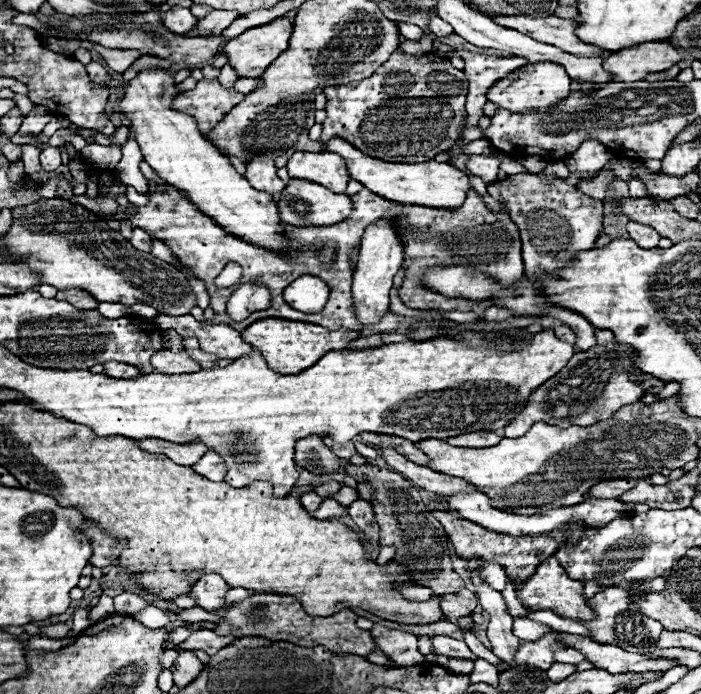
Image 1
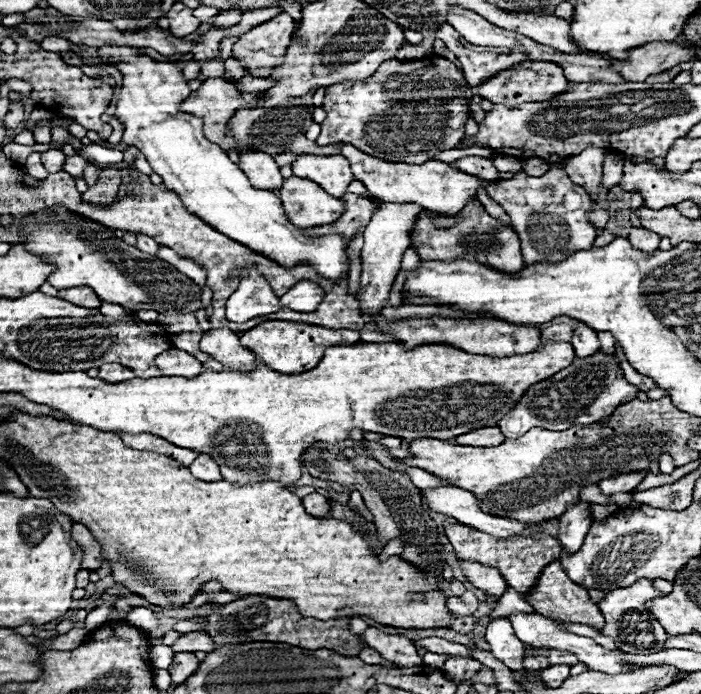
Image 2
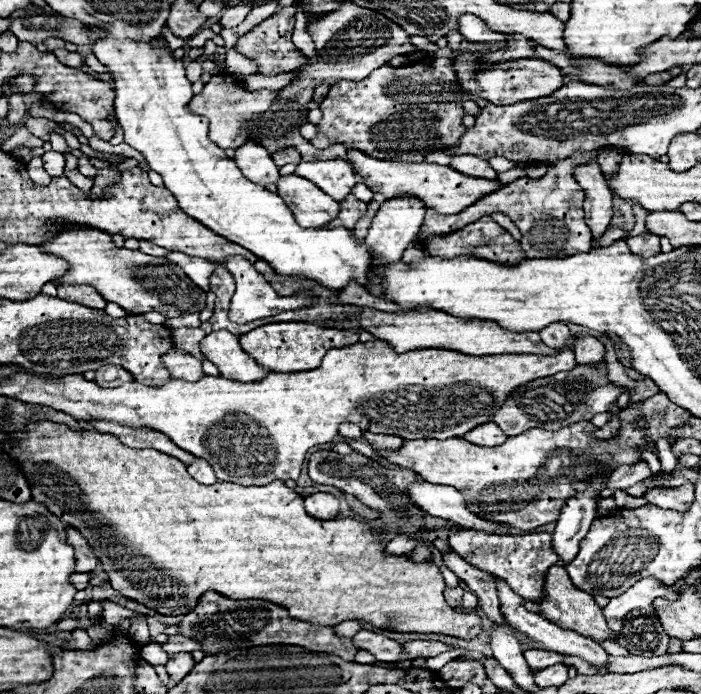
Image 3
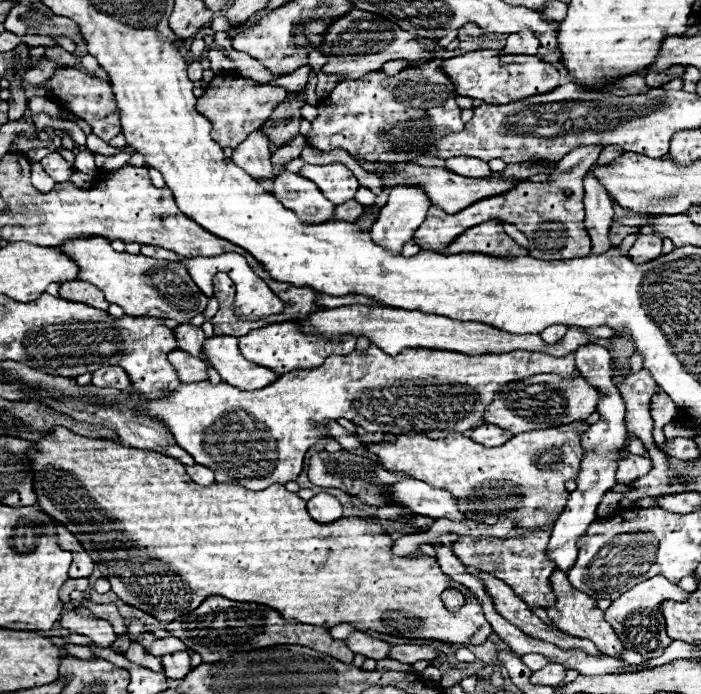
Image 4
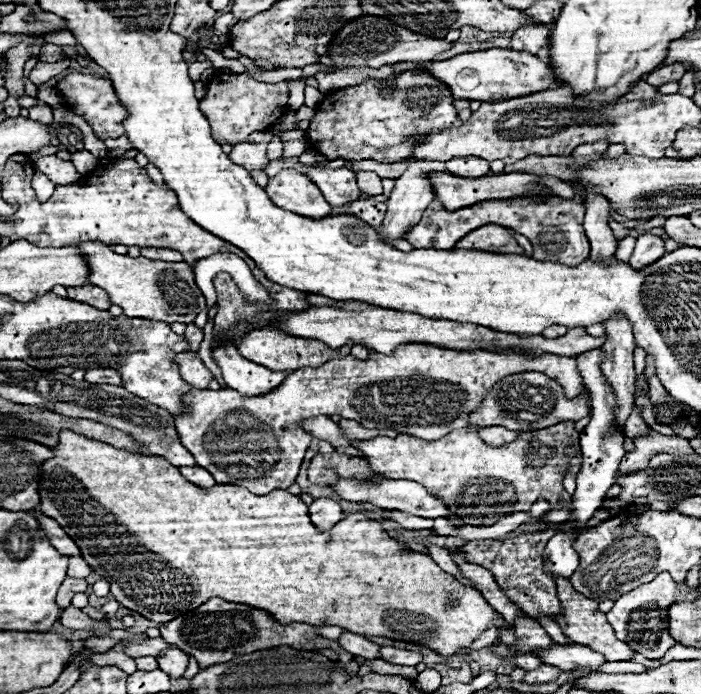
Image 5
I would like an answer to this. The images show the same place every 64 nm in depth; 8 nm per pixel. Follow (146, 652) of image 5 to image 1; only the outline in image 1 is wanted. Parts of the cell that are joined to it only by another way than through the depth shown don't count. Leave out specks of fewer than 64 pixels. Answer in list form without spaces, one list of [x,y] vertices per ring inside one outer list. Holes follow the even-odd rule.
[[[198,630],[192,636],[188,636],[178,648],[180,650],[204,650],[210,656],[228,646],[234,640],[234,636],[218,636],[212,630]]]

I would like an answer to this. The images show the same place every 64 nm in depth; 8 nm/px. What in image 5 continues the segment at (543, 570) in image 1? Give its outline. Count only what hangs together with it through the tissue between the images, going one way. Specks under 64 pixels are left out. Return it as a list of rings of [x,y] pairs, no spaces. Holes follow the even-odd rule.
[[[562,576],[556,578],[556,590],[558,590],[560,604],[562,604],[562,614],[556,616],[556,622],[560,624],[562,632],[564,632],[570,640],[574,640],[576,644],[588,646],[588,648],[592,648],[594,652],[604,654],[604,658],[606,658],[608,662],[620,662],[620,660],[630,660],[630,658],[632,658],[634,650],[628,648],[628,646],[624,646],[624,642],[616,638],[612,626],[606,622],[606,614],[598,610],[598,602],[594,602],[594,600],[586,598],[584,594],[576,592],[576,590],[572,588],[570,580],[568,580],[568,578],[562,578]]]

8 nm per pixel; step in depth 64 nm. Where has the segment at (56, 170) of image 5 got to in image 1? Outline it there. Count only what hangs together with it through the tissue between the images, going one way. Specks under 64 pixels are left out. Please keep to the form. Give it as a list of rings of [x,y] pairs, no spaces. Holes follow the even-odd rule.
[[[44,148],[42,152],[40,152],[40,166],[44,168],[44,170],[48,170],[48,172],[52,172],[52,170],[56,170],[58,166],[60,166],[62,162],[60,162],[60,150],[58,148]]]

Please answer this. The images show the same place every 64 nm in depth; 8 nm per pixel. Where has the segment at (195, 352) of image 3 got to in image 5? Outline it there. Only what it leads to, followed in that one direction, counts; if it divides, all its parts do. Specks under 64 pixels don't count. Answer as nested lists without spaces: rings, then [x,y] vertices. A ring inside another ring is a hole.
[[[188,324],[188,326],[186,326],[186,332],[184,332],[184,338],[186,338],[186,342],[188,342],[188,350],[190,350],[190,352],[198,352],[198,346],[200,346],[200,342],[202,342],[202,330],[196,328],[194,324]]]

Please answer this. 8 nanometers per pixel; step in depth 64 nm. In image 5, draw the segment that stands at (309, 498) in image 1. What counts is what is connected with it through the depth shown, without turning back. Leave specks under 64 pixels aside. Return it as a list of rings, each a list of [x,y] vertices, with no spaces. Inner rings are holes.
[[[316,498],[308,506],[308,510],[310,510],[310,518],[312,518],[312,522],[316,524],[318,530],[328,530],[344,518],[340,504],[332,498]]]

